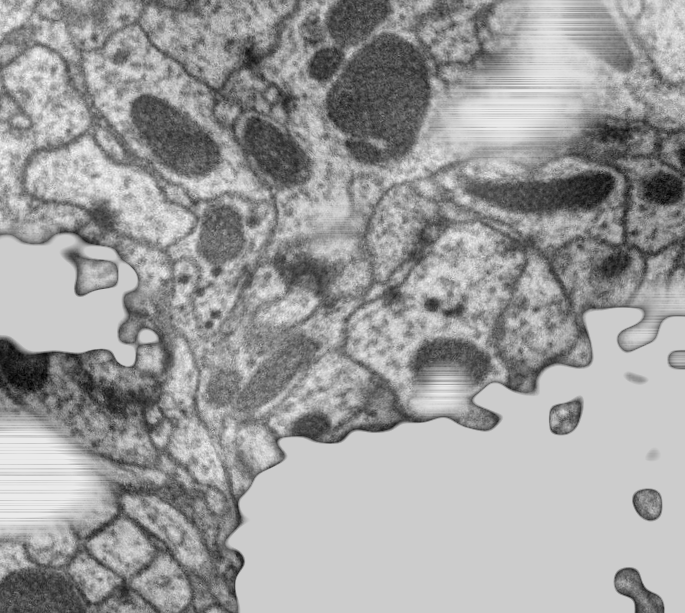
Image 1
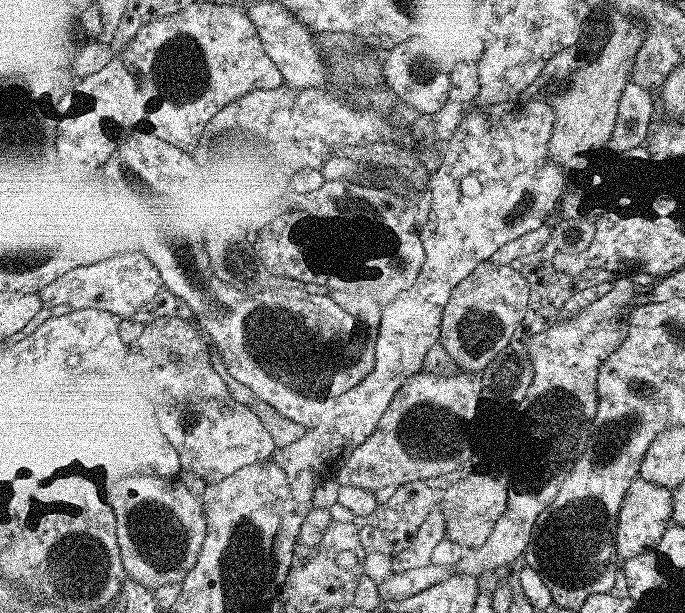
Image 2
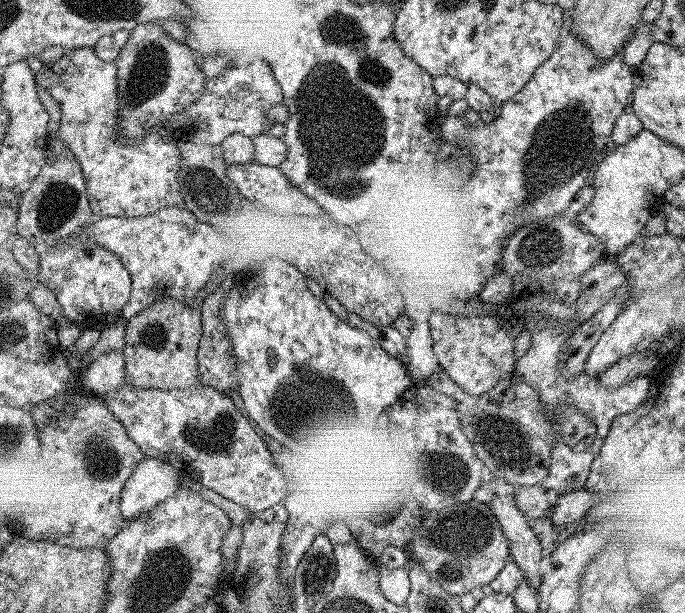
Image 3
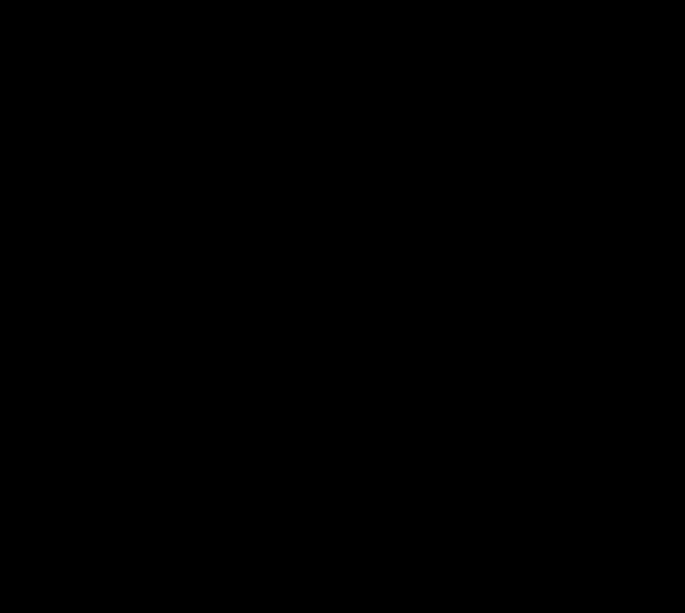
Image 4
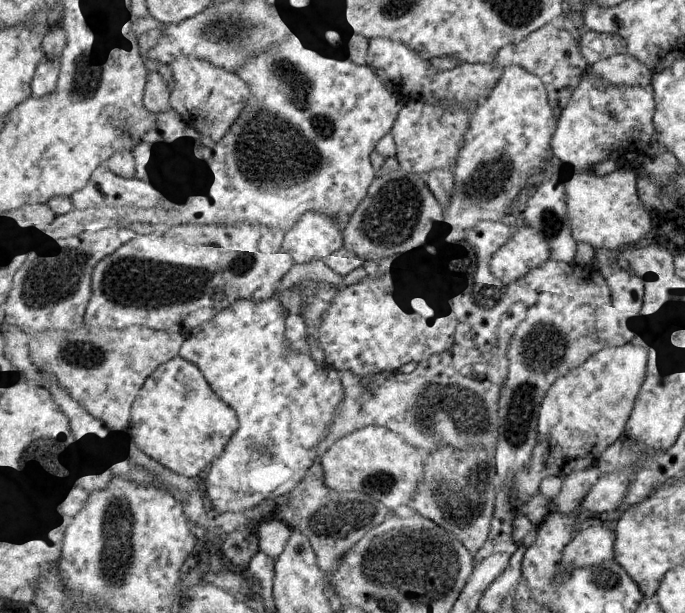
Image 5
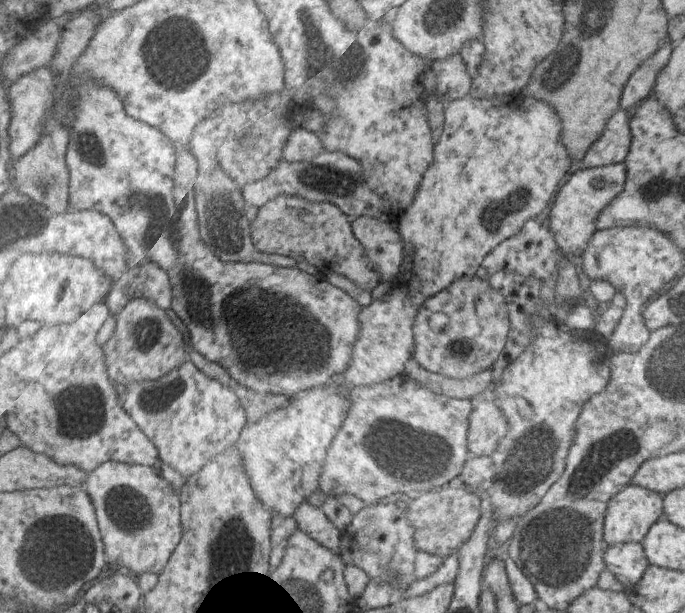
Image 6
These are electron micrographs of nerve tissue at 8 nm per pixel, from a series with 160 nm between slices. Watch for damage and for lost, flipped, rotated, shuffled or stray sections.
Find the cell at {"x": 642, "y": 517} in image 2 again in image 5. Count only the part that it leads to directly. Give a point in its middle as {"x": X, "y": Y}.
{"x": 652, "y": 539}

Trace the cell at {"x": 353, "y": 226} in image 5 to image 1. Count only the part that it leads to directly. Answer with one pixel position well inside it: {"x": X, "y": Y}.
{"x": 273, "y": 158}

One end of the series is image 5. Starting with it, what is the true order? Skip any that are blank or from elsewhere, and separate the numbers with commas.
5, 1, 3, 6, 2

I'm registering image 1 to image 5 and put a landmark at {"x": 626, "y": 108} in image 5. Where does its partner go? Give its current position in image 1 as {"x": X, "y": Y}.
{"x": 23, "y": 71}

